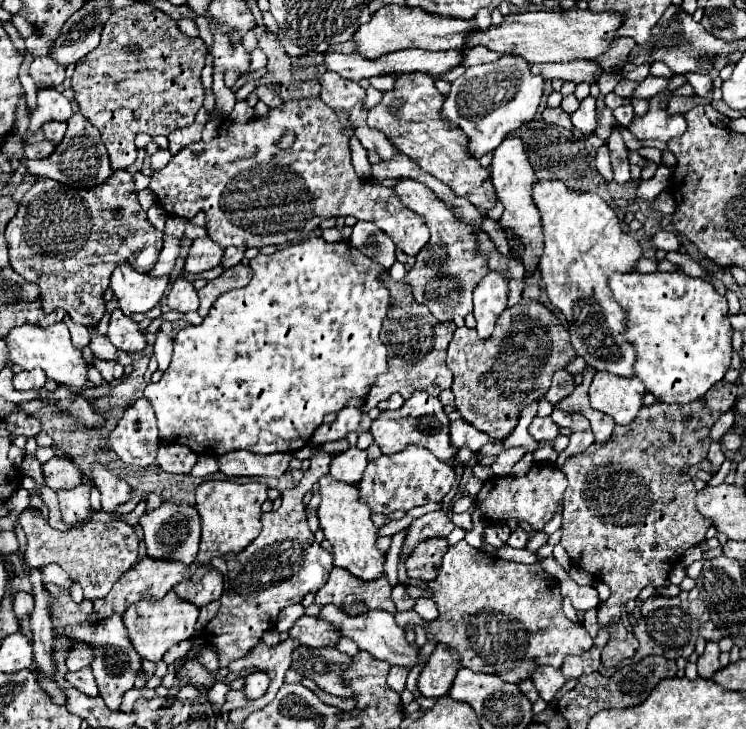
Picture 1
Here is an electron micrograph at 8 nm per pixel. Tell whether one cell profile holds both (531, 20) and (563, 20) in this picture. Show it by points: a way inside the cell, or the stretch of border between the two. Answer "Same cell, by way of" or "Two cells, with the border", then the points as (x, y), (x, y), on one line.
Same cell, by way of (547, 23)

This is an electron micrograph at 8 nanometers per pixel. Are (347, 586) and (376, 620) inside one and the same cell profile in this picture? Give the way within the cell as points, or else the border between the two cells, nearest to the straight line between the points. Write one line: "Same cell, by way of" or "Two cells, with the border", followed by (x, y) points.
Two cells, with the border (322, 606), (334, 604), (340, 611), (351, 616), (363, 615), (373, 610), (382, 610), (394, 614)

